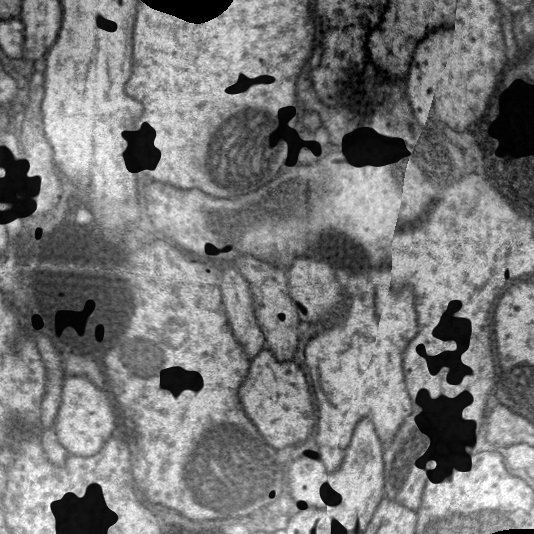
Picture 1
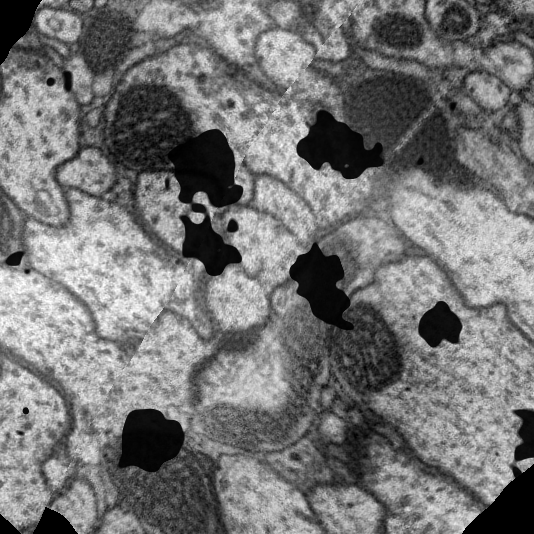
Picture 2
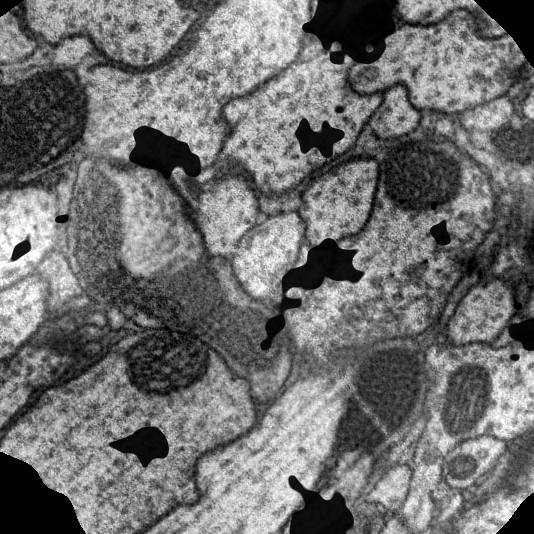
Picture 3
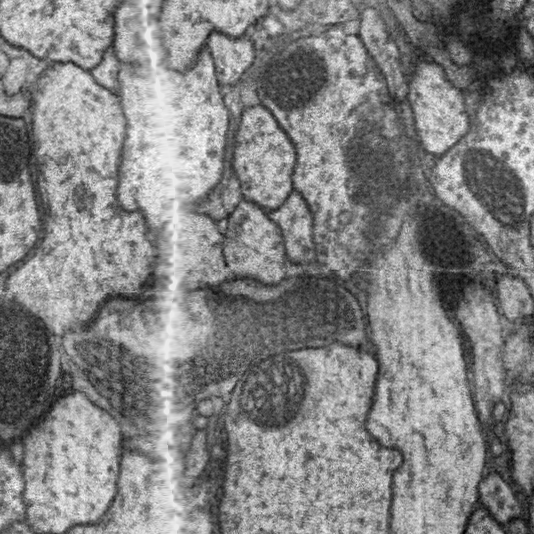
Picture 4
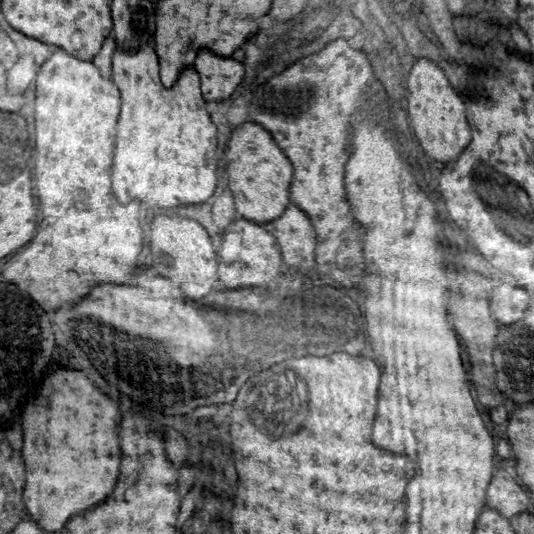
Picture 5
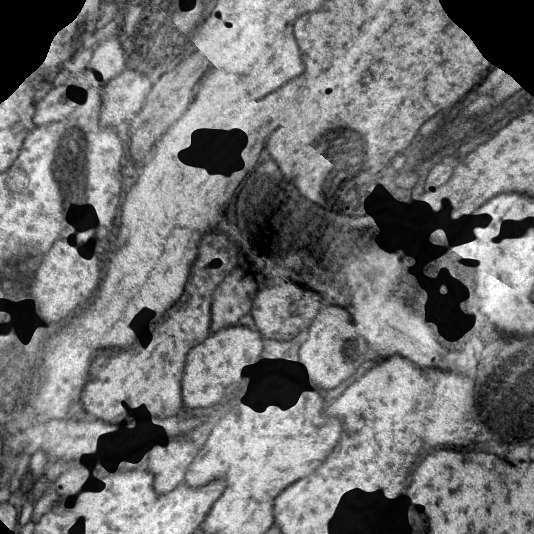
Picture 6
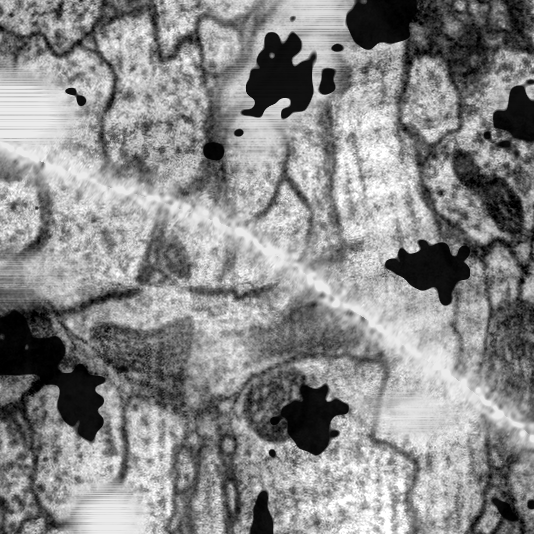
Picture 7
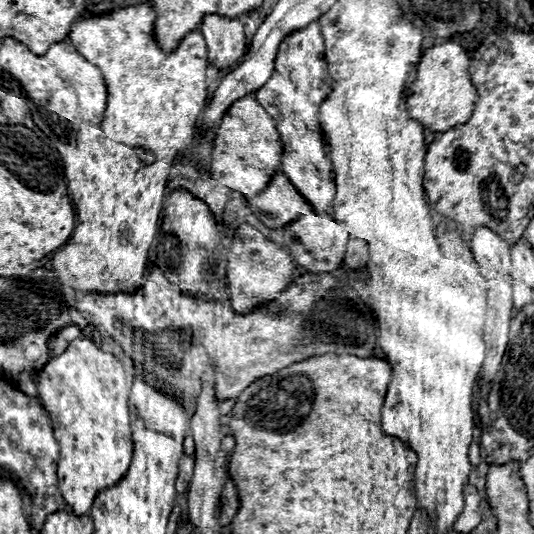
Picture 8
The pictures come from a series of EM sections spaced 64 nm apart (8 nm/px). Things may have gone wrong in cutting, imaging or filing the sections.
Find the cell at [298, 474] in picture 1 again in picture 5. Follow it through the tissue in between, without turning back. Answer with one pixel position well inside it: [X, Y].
[220, 75]

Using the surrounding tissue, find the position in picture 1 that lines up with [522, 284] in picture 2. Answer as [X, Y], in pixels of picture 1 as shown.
[98, 91]

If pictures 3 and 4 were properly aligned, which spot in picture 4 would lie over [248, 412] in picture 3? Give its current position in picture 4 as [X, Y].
[365, 364]

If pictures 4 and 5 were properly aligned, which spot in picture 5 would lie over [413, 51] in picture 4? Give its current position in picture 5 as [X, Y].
[412, 59]

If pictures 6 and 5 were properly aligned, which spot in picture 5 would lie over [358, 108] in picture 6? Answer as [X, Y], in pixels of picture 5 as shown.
[301, 457]

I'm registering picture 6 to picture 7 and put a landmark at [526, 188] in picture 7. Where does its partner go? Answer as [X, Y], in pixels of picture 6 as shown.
[41, 152]

